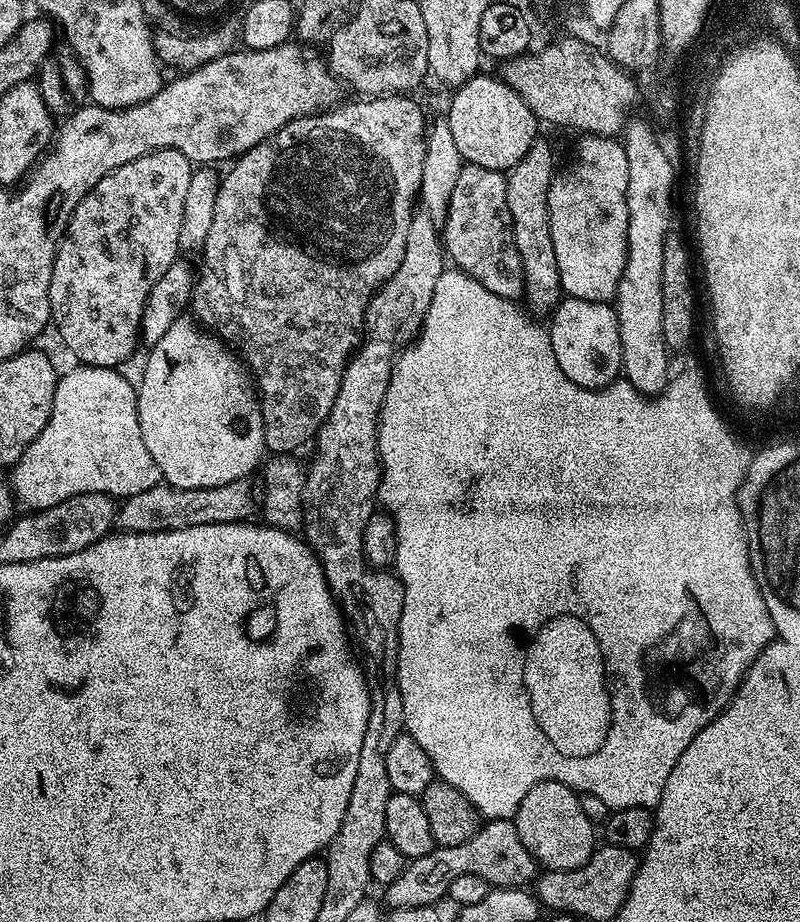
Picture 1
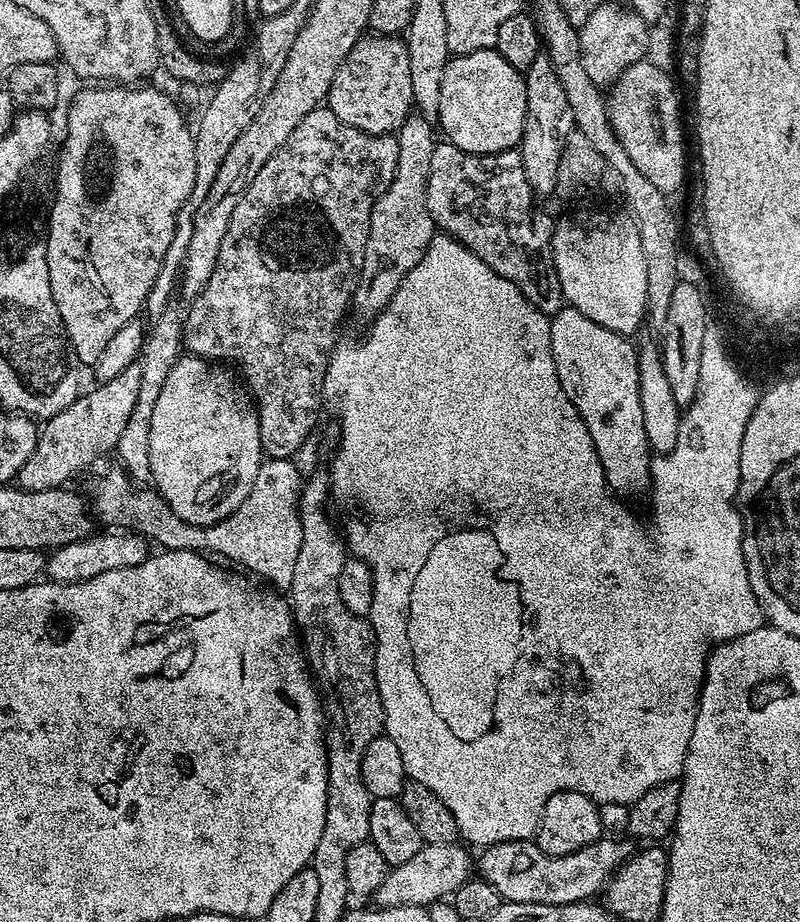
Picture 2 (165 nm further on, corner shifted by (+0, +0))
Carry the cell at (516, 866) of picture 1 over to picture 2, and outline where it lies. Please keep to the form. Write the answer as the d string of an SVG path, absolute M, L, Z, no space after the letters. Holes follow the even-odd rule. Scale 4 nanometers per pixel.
M601 838L582 850L551 856L532 840L511 840L489 844L478 856L479 879L490 882L498 890L501 901L510 903L542 903L543 905L570 906L599 897L612 875L632 857L634 844L628 838Z

